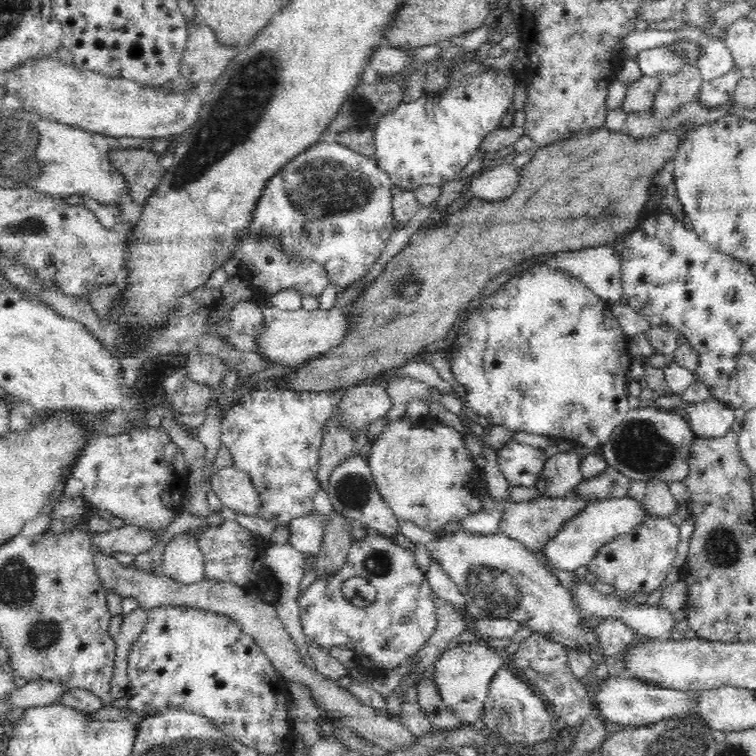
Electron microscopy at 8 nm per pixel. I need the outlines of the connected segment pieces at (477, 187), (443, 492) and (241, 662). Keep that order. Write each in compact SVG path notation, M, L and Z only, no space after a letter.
M504 162L494 163L469 179L470 194L488 202L508 198L517 188L520 168Z
M404 414L388 421L382 434L373 442L368 466L373 474L373 480L382 498L388 503L397 518L412 520L416 526L432 533L442 532L442 529L452 520L462 520L471 512L470 500L478 495L482 470L476 464L472 452L464 444L465 432L458 432L450 426L444 426L431 416L412 424Z
M165 603L162 606L154 606L148 610L147 624L144 626L142 635L132 644L131 652L128 654L128 670L130 679L130 688L128 688L129 703L126 708L130 711L134 710L138 715L145 717L156 716L163 710L170 708L180 708L189 713L199 714L209 718L215 727L229 737L234 737L242 744L258 750L260 754L276 754L276 752L284 752L287 748L284 738L293 738L293 727L291 718L289 717L289 708L287 698L284 694L277 690L278 682L280 682L281 674L274 669L272 662L267 659L267 655L263 652L260 645L256 643L248 634L245 634L240 626L232 621L229 616L210 612L203 607L180 606L179 604Z

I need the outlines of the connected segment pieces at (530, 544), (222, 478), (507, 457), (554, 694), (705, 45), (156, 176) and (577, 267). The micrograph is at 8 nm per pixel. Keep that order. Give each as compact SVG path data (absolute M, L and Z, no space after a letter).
M568 494L565 497L538 497L528 501L511 501L504 505L502 518L500 518L499 532L520 541L528 550L538 553L544 550L544 546L564 526L568 519L574 518L578 512L584 510L589 502L582 497Z
M234 465L220 468L211 476L210 488L226 508L231 508L235 513L257 516L257 511L260 510L260 497L257 496L248 473L243 470L236 468Z
M510 440L497 452L496 460L510 486L520 489L536 486L548 456L542 448Z
M533 633L519 643L518 652L514 654L514 666L524 672L526 680L532 680L542 692L541 697L551 706L556 721L561 726L579 727L586 720L587 716L592 715L592 702L594 696L590 696L588 688L578 680L576 675L572 676L572 668L568 661L568 650L559 643L552 642L548 637L539 633Z
M706 35L706 38L698 38L698 44L694 40L687 41L699 47L700 54L696 65L705 81L724 76L734 68L732 53L722 38Z
M148 146L143 150L141 147L134 150L110 150L109 158L112 165L127 176L128 183L132 186L131 197L134 202L142 205L152 196L167 172L160 165L161 154L152 152Z
M602 245L579 251L548 254L545 258L545 261L542 259L539 263L579 275L584 280L584 285L596 292L600 299L612 305L621 302L623 281L618 249Z

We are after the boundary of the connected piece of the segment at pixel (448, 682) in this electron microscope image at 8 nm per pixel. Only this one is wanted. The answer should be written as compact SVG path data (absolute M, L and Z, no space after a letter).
M472 642L447 649L435 664L433 681L440 697L462 723L480 723L492 679L504 665L489 642Z

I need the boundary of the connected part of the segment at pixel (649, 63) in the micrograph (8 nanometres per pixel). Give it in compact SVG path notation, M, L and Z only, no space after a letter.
M659 46L650 50L637 52L634 60L644 75L654 76L654 74L665 75L676 74L682 70L682 66L688 65L679 53L672 46Z

